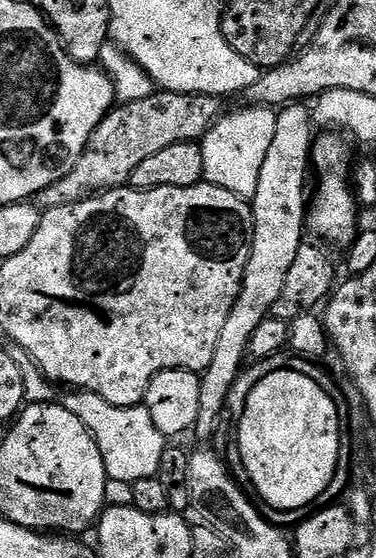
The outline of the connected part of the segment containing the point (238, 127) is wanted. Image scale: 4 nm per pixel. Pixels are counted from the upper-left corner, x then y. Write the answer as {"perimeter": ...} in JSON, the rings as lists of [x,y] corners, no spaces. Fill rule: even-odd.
{"perimeter":[[[244,107],[238,113],[226,112],[205,132],[200,142],[203,151],[204,180],[215,187],[223,187],[235,195],[252,199],[255,187],[259,187],[259,170],[263,168],[263,159],[267,156],[267,147],[271,147],[271,135],[275,135],[277,113],[269,107]]]}

